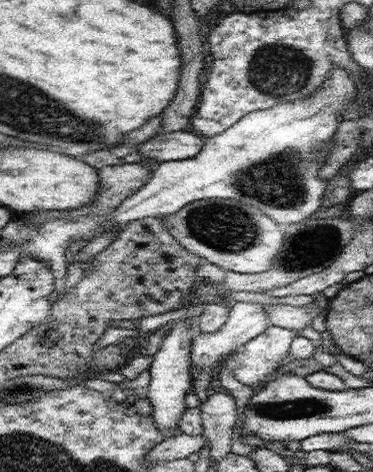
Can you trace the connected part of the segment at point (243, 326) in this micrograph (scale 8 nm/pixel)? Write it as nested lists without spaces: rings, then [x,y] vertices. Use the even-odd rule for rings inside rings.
[[[233,302],[225,324],[212,333],[195,332],[191,341],[190,364],[203,370],[214,370],[223,356],[231,356],[234,351],[243,348],[252,338],[269,327],[266,310],[273,304]]]

